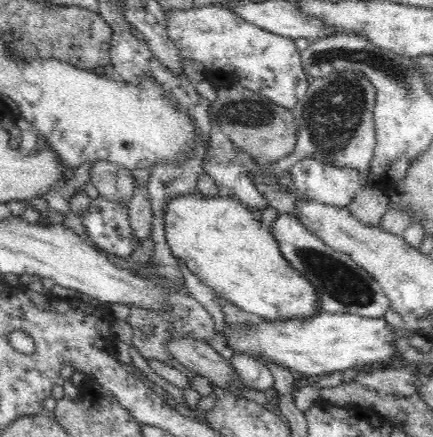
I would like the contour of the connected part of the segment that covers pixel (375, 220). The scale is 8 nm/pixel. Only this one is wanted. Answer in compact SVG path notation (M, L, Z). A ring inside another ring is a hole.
M374 187L362 188L361 192L347 205L351 214L369 226L380 225L380 219L388 211L389 197Z

